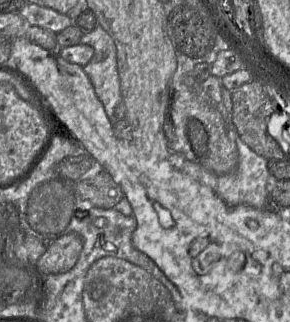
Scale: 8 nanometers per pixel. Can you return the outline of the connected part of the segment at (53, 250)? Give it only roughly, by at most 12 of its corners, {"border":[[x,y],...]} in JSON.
{"border":[[78,234],[51,243],[35,266],[44,275],[62,274],[83,248]]}

